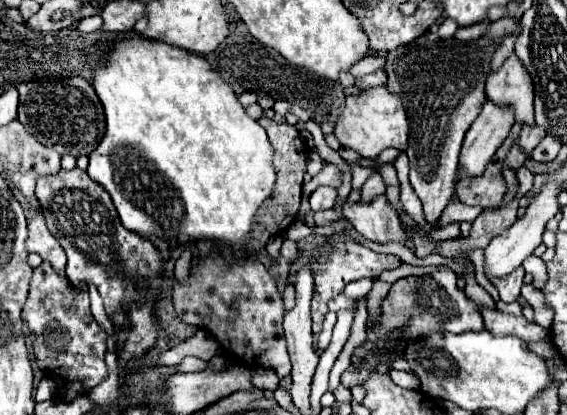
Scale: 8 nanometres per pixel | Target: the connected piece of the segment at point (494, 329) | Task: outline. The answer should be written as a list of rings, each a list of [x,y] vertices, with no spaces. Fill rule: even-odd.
[[[483,308],[481,312],[485,328],[493,336],[517,336],[525,342],[539,342],[549,338],[548,331],[539,324],[527,322],[523,316],[511,316],[505,312],[499,312],[497,308]]]

